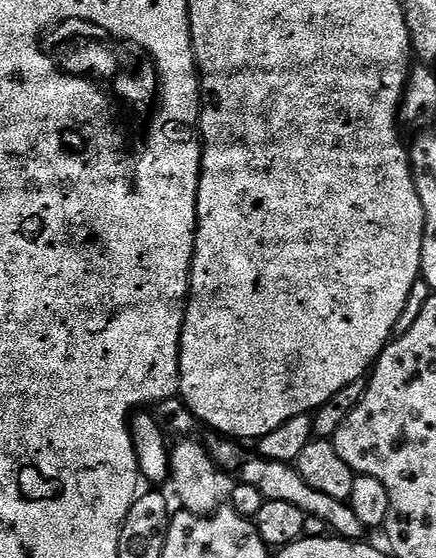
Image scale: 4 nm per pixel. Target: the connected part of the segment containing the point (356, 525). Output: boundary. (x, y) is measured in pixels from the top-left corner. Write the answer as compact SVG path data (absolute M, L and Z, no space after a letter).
M211 433L208 436L208 439L205 439L205 446L215 464L219 466L220 472L235 471L240 466L238 478L245 485L253 485L253 489L260 490L264 500L285 501L289 505L297 505L297 509L301 509L307 517L318 517L325 521L328 532L334 533L340 539L359 541L364 538L365 528L361 525L357 513L353 513L350 502L334 499L313 489L313 485L308 485L305 477L301 477L295 463L267 460L258 453L252 454L252 459L247 459L243 463L243 451L239 448L242 446L236 440L218 433Z

